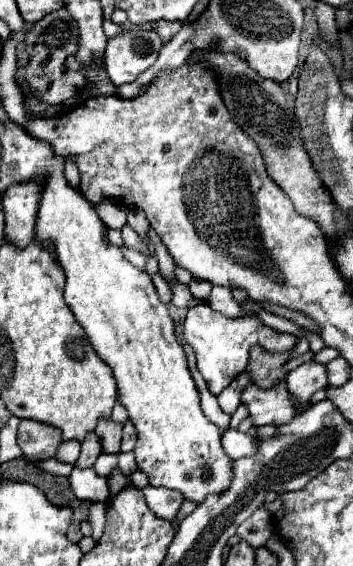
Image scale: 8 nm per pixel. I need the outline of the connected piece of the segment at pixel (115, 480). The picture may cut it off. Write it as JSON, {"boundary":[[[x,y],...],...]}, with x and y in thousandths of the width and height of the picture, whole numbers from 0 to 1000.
{"boundary":[[[320,829],[320,836],[303,843],[303,853],[309,853],[309,867],[314,867],[314,878],[309,882],[320,882],[348,860],[360,860],[360,853],[365,853],[365,846],[371,843],[354,843],[337,829]]]}

